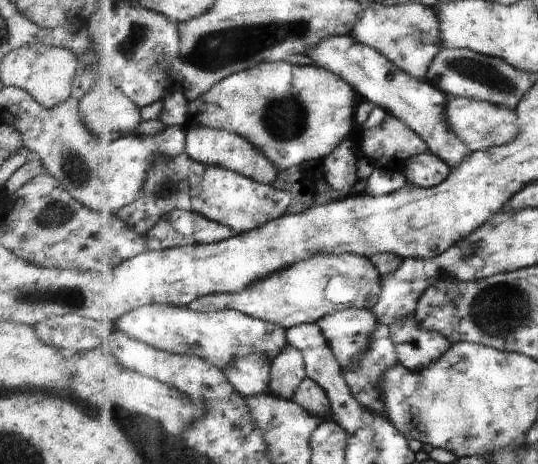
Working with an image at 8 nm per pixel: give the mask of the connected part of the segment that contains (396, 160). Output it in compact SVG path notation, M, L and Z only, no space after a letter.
M388 113L380 127L367 129L360 128L356 143L358 149L367 159L371 166L377 169L385 169L386 171L401 172L404 171L405 165L411 157L416 157L430 152L429 145L424 141L421 135L418 135L407 123L398 119L394 114Z

